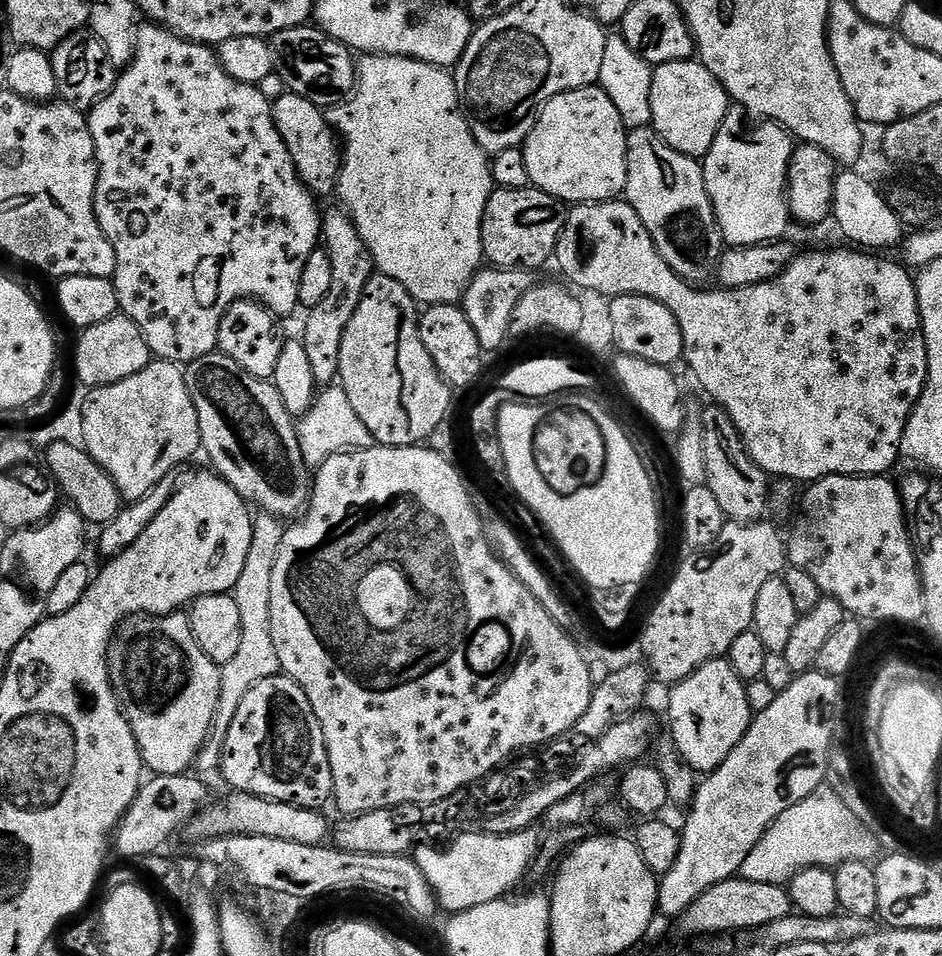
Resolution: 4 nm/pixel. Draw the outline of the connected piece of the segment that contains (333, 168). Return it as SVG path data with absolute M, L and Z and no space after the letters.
M285 91L282 98L272 101L272 113L278 134L282 134L290 150L290 158L301 182L320 198L327 192L335 193L340 179L342 144L332 125L328 123L325 109L298 94Z

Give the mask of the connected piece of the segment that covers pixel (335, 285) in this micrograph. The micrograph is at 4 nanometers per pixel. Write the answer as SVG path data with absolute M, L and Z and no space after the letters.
M343 210L323 213L322 248L330 254L330 266L334 269L330 291L322 302L318 302L318 306L307 309L302 339L317 385L328 386L339 377L342 334L346 334L346 326L350 326L350 318L354 318L358 302L362 302L362 290L366 290L366 282L370 282L374 274L374 265L364 239L356 228L356 221Z

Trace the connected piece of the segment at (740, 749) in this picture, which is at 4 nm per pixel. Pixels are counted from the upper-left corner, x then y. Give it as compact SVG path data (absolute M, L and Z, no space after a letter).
M809 670L797 678L785 692L778 692L774 703L766 710L755 713L742 742L730 750L730 758L699 781L696 795L687 809L688 821L680 832L680 849L674 866L659 877L658 912L661 917L679 918L710 886L733 879L746 862L750 850L758 846L762 834L790 806L798 806L802 798L825 787L827 755L837 739L836 715L840 712L840 684L834 676Z

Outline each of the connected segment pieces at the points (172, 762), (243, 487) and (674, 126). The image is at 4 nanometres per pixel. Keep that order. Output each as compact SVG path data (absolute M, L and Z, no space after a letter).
M187 615L133 616L117 628L108 646L108 673L149 773L157 776L185 774L195 765L198 750L202 750L218 710L220 669L221 665L202 654L202 646L198 646L198 638L194 638Z
M219 350L187 365L184 377L198 414L200 446L203 455L208 455L209 462L213 464L211 467L215 475L223 478L249 505L256 507L257 504L260 512L269 512L281 518L299 517L308 507L314 476L300 449L294 418L286 406L282 406L276 385L254 378L254 374L246 374L246 370L242 370L234 358Z
M699 59L655 65L650 90L651 127L678 154L703 158L714 146L714 138L730 107L728 91Z

